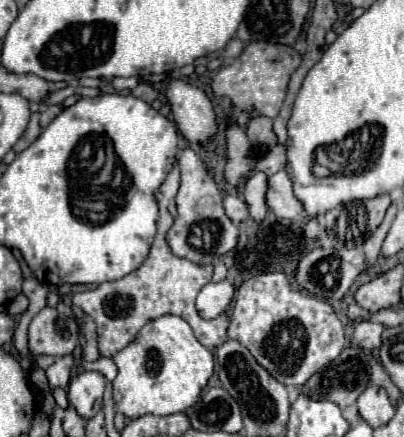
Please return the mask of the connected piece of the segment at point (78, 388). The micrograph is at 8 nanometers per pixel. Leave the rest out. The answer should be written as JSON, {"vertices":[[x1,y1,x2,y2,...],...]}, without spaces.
{"vertices":[[82,371,68,385,68,399,70,405,84,417,90,419,102,407,102,393,104,393,106,379,98,371]]}

